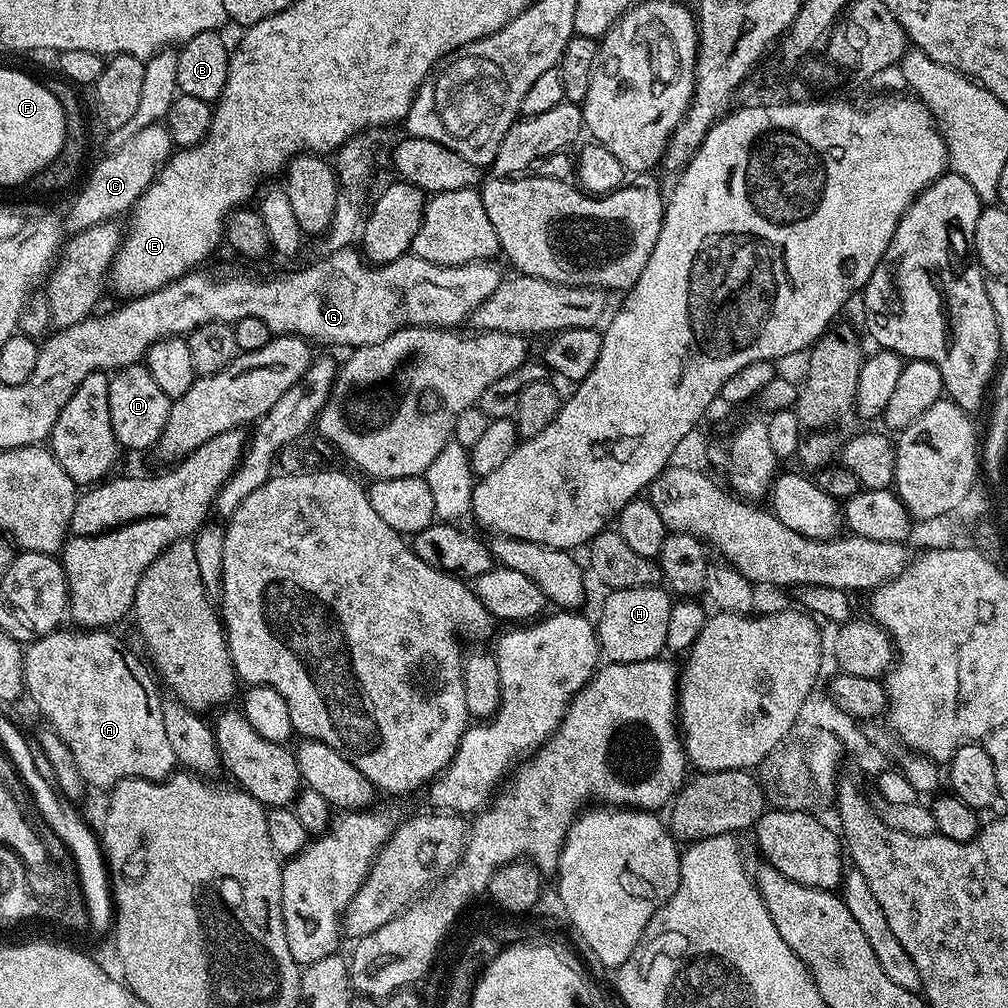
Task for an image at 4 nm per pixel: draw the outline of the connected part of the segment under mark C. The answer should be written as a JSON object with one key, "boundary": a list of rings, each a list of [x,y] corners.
{"boundary":[[[163,123],[146,126],[146,130],[138,130],[126,146],[101,155],[101,160],[92,168],[84,189],[76,196],[76,201],[62,216],[62,224],[69,233],[90,230],[90,226],[107,224],[115,221],[116,216],[131,213],[138,198],[152,185],[154,178],[163,170],[164,163],[172,156],[174,145],[172,135]]]}

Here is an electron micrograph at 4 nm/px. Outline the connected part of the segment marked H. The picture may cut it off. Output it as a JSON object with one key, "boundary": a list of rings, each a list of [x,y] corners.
{"boundary":[[[660,586],[612,590],[607,595],[600,608],[600,621],[597,619],[594,624],[603,659],[613,664],[657,659],[666,649],[666,629],[670,623],[673,597]]]}

